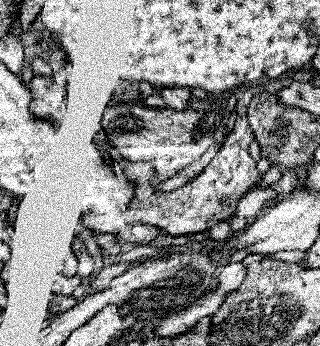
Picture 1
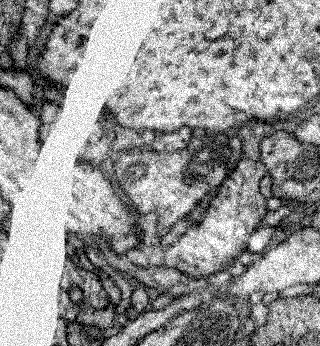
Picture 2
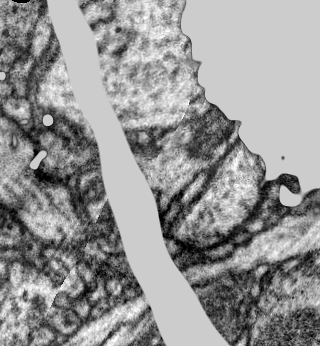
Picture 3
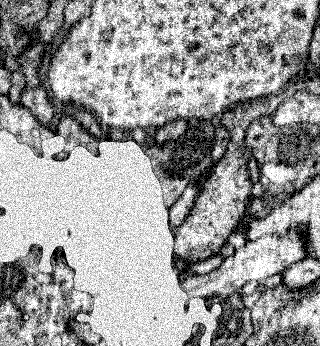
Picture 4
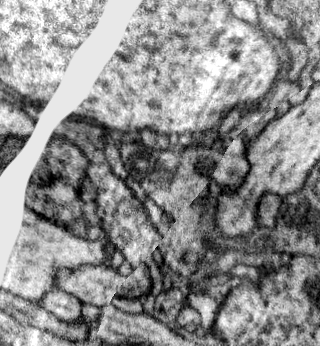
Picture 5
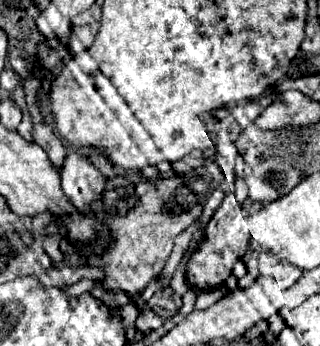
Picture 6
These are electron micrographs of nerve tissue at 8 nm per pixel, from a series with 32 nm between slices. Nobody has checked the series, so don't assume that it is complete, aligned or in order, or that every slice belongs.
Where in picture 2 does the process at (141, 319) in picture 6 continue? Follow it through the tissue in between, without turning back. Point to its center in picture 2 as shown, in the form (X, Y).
(139, 298)

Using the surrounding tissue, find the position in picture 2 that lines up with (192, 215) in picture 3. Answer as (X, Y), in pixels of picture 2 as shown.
(195, 240)

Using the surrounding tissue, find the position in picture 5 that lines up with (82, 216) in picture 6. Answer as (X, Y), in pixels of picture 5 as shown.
(233, 199)

